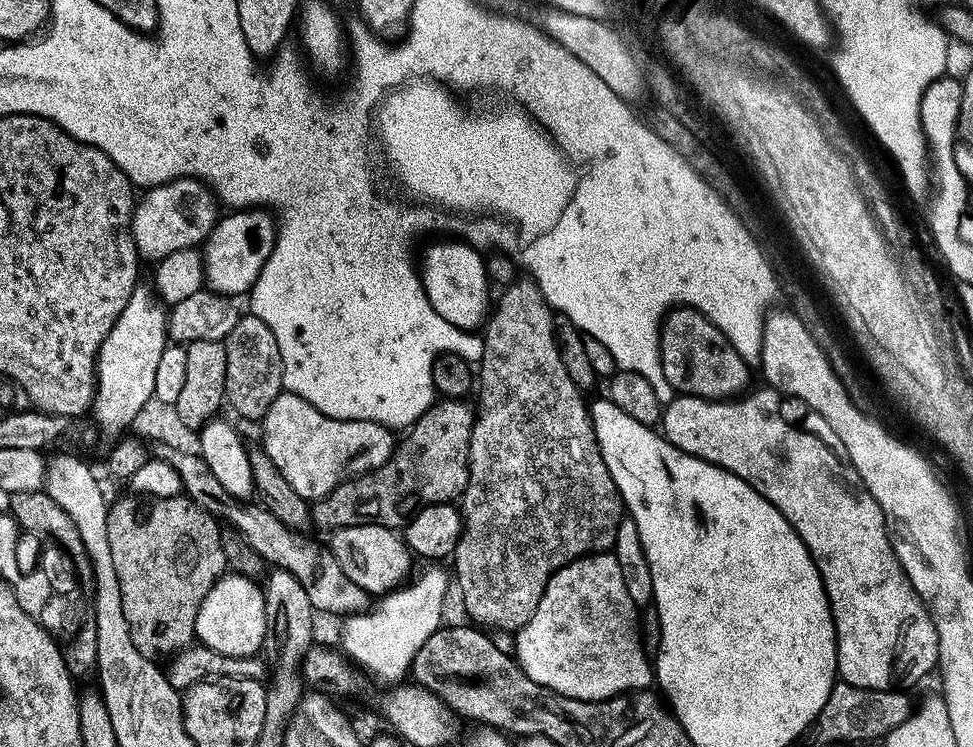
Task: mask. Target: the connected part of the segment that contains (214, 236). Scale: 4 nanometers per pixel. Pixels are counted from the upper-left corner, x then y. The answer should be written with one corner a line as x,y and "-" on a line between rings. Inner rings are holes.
232,210
224,215
217,219
202,245
204,283
211,291
239,298
243,292
251,293
266,258
272,253
277,221
264,210

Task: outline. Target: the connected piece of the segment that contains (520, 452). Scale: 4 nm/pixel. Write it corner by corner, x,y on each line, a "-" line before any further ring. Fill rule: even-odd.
520,278
507,285
501,292
504,293
501,294
497,304
495,301
482,332
484,353
478,362
480,405
478,403
475,405
472,433
470,434
468,485
464,495
458,501
460,516
464,519
464,529
460,532
456,548
450,557
450,563
456,567
454,584
455,587
456,584
460,587
464,608
473,616
471,619
485,629
501,628
502,631
512,634
522,626
526,626
526,622
530,622
534,610
538,610
538,602
542,602
542,594
546,590
550,578
558,570
562,570
562,566
583,556
591,556
594,552
607,552
615,549
618,526
621,520
625,519
626,509
623,500
620,499
618,486
614,486
614,478
610,478
610,470
606,470
606,462
602,458
602,450
598,446
598,438
594,434
589,401
587,399
584,401
585,393
574,382
574,378
570,378
570,374
566,374
566,366
562,366
560,346
556,343
554,313
544,303
540,287
531,278

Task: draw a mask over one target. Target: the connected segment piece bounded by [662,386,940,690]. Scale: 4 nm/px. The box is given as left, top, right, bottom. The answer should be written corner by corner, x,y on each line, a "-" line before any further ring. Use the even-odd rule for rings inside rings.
771,386
763,387
730,400
677,395
667,401
663,409
662,435
678,450
717,464
742,478
742,482
770,501
800,535
816,563
828,595
828,605
832,607
832,621
836,627
836,671
843,683
870,690
896,690
903,685
900,684
903,680
908,684
918,683
931,668
933,671
937,667
940,659
938,630
928,607
898,562
888,522
878,502
863,484
844,473
845,461
832,453
826,441
819,440
812,432
795,428
786,417
780,416
781,393

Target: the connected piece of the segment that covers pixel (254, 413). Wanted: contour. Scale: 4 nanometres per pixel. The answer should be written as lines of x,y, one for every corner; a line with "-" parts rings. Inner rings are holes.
244,314
222,343
226,350
224,399
227,407
232,407
244,420
263,421
270,402
274,402
274,398
278,398
284,388
282,354
278,350
278,341
274,339
270,326
262,322
262,318

